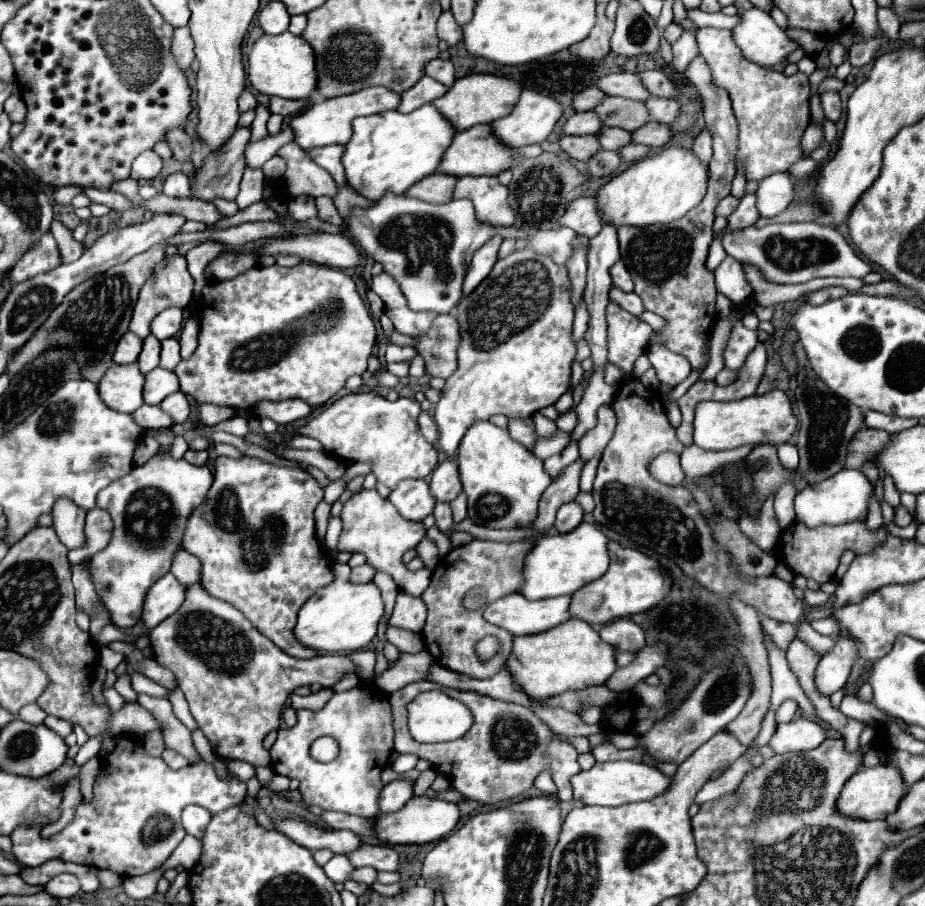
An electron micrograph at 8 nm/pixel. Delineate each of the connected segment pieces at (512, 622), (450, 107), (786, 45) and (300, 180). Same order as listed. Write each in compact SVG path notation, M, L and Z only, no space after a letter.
M510 594L506 598L500 598L496 602L492 602L490 606L486 606L484 610L484 618L504 630L508 630L514 636L532 636L532 634L540 634L546 630L552 630L568 620L572 620L572 614L568 610L570 606L570 596L558 596L558 598L544 598L544 600L526 600L522 594Z
M470 74L464 78L458 78L452 88L442 96L436 98L434 106L452 122L458 130L466 130L476 124L490 124L502 116L508 116L512 108L516 106L516 100L522 92L522 84L504 76L494 74Z
M760 8L742 12L740 22L732 30L732 40L742 50L744 58L758 66L774 66L798 48L798 44L788 38L772 16Z
M286 144L284 148L278 150L278 154L288 162L282 180L292 196L310 194L314 198L318 196L334 198L338 184L332 180L332 176L328 176L328 172L324 172L324 168L312 162L306 150L302 150L298 144Z

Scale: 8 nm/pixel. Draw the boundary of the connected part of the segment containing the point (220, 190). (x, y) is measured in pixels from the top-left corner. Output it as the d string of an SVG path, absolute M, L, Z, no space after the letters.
M238 126L234 136L224 144L224 148L214 156L204 158L202 170L196 174L196 186L192 190L192 198L208 200L226 198L236 200L238 186L242 180L242 172L246 168L244 148L250 142L250 128Z

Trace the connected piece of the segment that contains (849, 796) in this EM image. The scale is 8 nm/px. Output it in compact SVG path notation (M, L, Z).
M884 762L884 764L876 764L872 768L860 768L844 784L842 794L836 802L836 808L838 808L838 812L860 818L860 820L884 820L888 814L892 814L898 808L904 794L906 794L906 788L904 788L904 782L900 780L900 772L896 772L896 768L892 768L892 764Z

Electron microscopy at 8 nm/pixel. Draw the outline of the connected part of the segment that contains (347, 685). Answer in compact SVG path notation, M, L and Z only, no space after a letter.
M346 674L342 680L336 682L334 692L344 692L344 690L350 690L350 688L354 688L354 686L358 686L358 684L360 684L360 678L358 678L356 674Z

